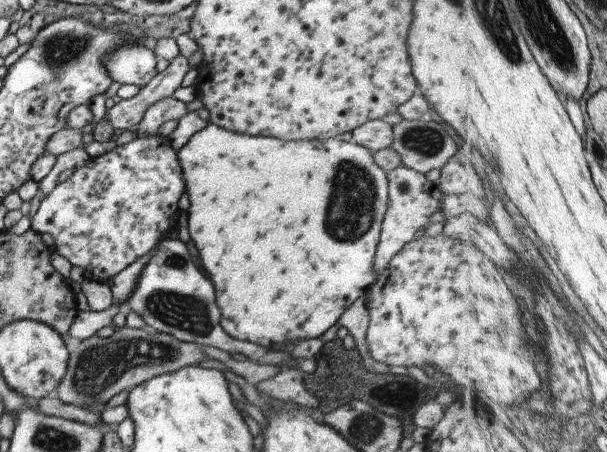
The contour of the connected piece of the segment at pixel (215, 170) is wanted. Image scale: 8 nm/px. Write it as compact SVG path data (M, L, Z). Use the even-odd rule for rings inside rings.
M207 123L201 131L193 133L183 147L177 151L181 175L187 187L189 211L187 211L187 229L189 237L201 257L201 265L215 287L221 327L223 331L241 341L251 341L263 347L281 347L287 341L301 341L309 337L320 337L331 325L335 325L339 315L357 298L365 294L366 289L374 282L373 256L380 234L380 225L387 207L386 171L377 167L371 152L356 143L341 140L340 137L311 139L311 141L279 141L271 137L249 137L233 131L225 131L217 125Z

